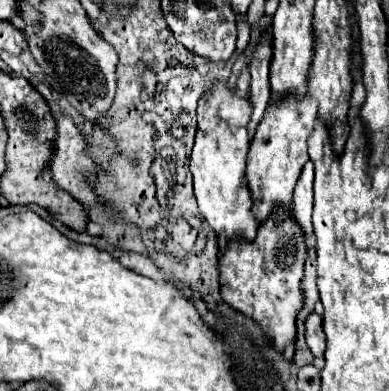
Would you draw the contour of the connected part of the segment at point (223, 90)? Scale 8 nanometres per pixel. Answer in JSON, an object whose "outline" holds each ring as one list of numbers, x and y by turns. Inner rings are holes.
{"outline":[[213,82,209,92,199,100,197,108,197,136,195,146,191,154,191,174,195,184,195,198,199,204,199,214,207,220,211,230,219,236,225,236,227,242,233,240,245,240,253,242,259,224,251,216,253,198,245,184,245,158,249,152,249,134,247,134,247,122,251,118,251,106,247,98,241,98,235,94,235,88,223,82]]}

